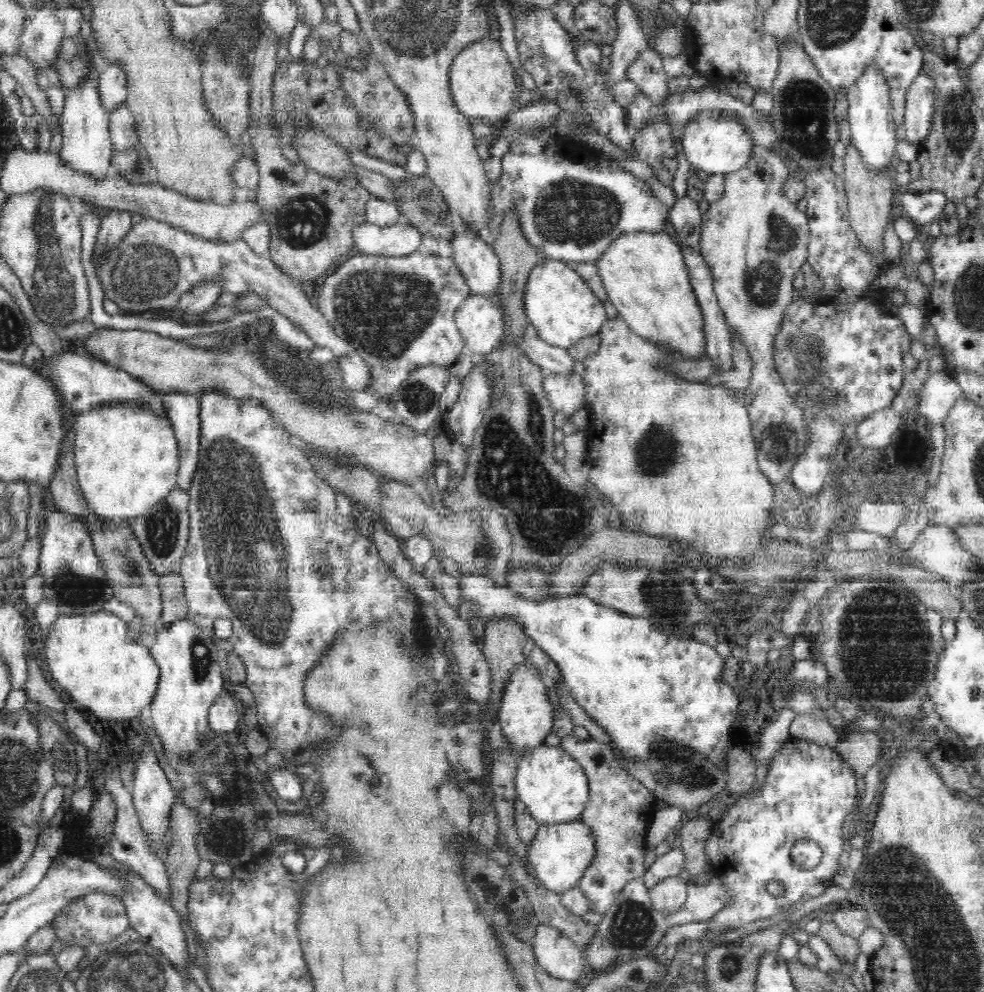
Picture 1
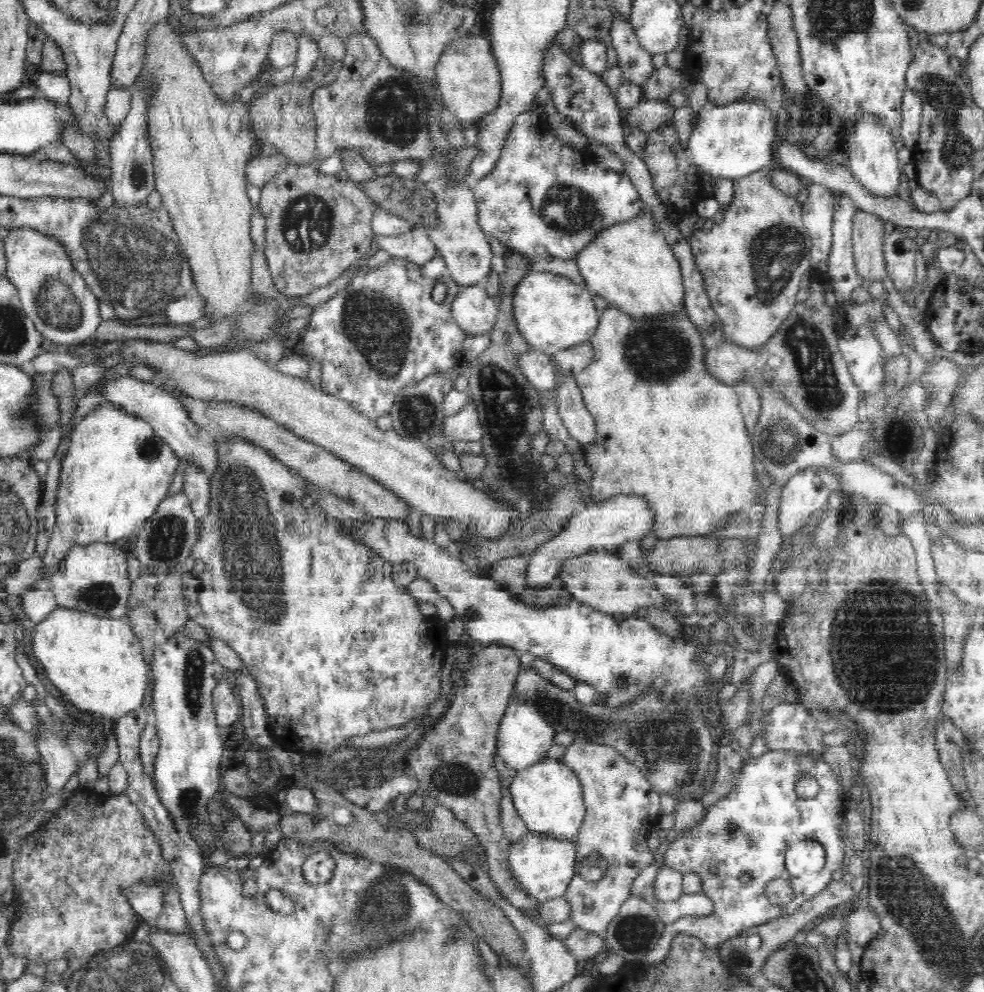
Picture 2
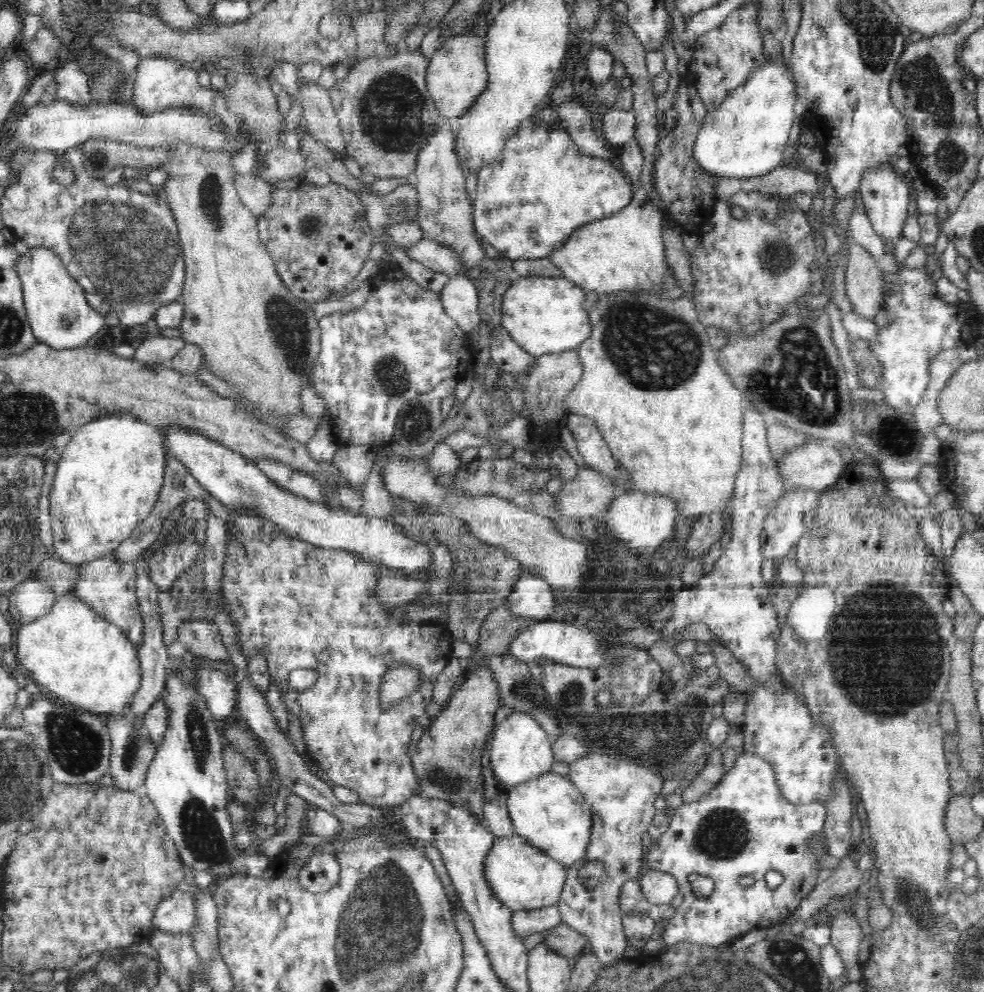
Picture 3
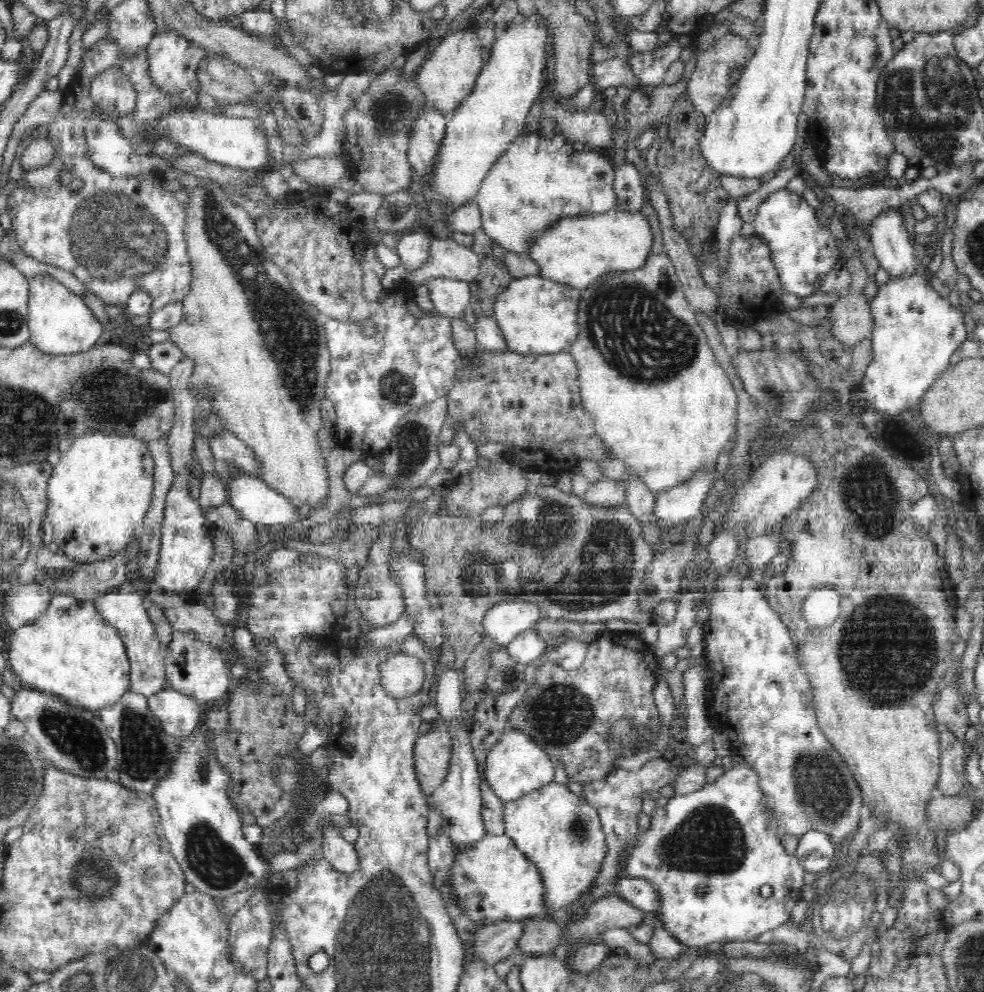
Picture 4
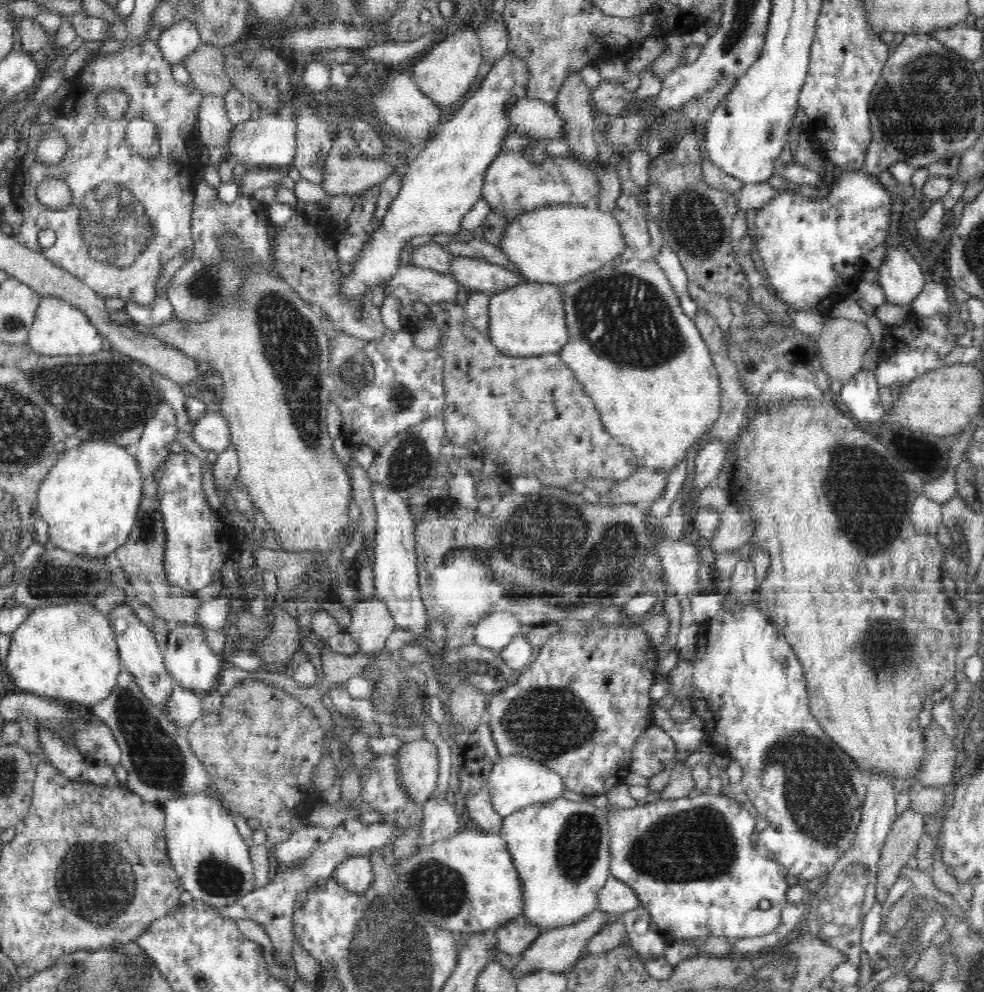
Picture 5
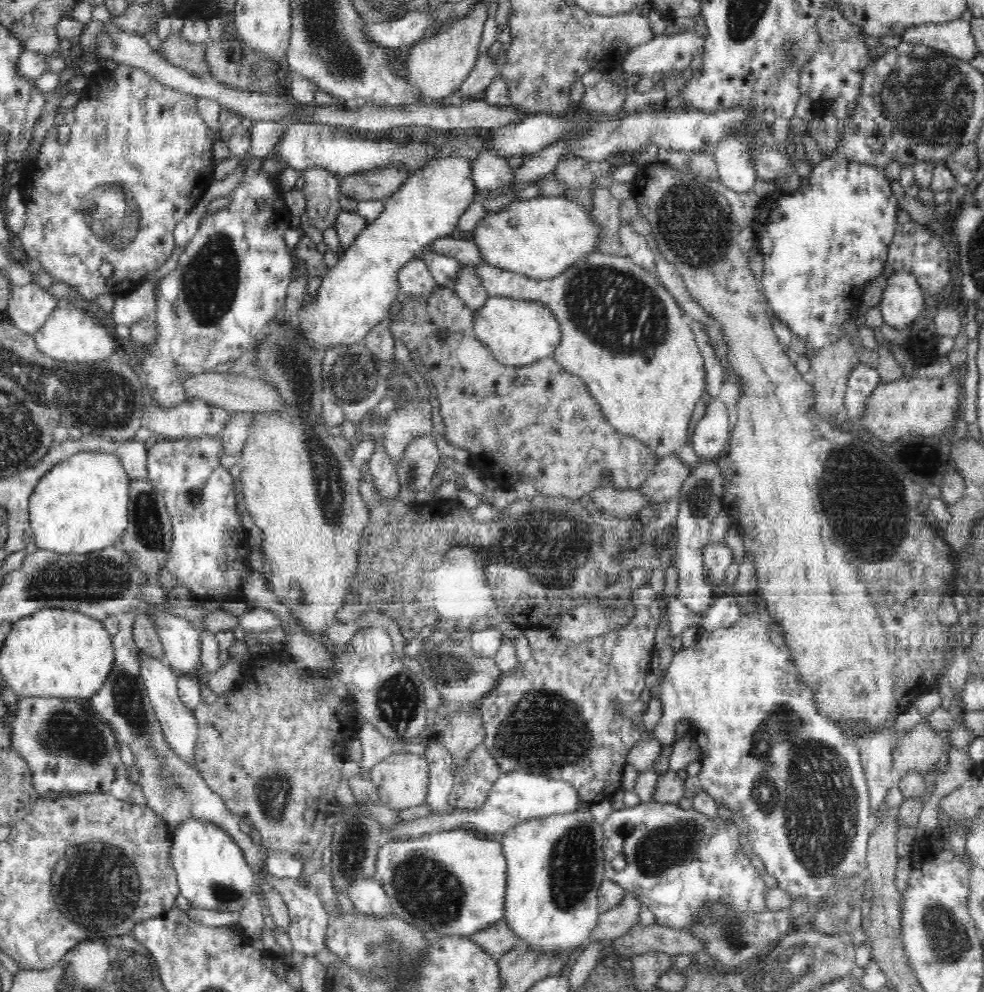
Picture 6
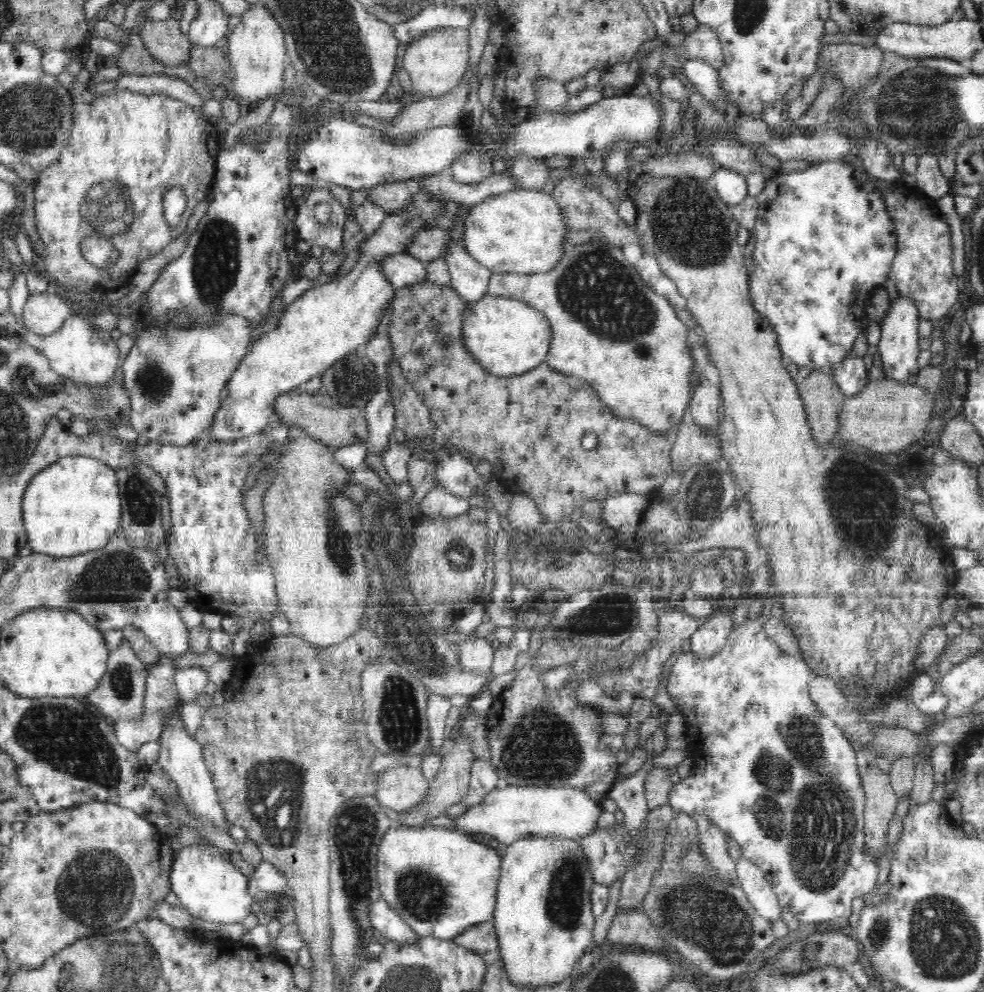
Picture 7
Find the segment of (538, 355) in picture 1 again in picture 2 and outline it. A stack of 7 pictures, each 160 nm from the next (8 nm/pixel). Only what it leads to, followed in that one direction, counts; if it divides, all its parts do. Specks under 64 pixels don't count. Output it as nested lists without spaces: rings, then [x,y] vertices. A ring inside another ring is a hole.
[[[558,372],[557,378],[557,409],[569,437],[578,441],[581,447],[584,444],[592,444],[597,436],[596,423],[584,404],[576,377],[563,378]]]

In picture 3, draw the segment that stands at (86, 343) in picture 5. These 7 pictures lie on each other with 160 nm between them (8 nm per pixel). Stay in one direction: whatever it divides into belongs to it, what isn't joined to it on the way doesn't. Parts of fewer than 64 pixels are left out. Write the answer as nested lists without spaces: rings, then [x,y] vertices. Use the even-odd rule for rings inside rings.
[[[43,245],[26,249],[15,261],[13,270],[20,277],[27,319],[38,342],[56,350],[78,348],[106,328],[105,315],[88,304],[84,288],[71,277],[54,249]]]

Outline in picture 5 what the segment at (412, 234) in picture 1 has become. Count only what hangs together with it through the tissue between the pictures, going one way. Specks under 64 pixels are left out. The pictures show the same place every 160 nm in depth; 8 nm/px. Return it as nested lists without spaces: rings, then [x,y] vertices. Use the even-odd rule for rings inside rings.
[[[452,253],[449,256],[448,268],[453,278],[468,291],[482,291],[494,295],[526,280],[520,273],[504,269],[486,260],[475,257],[460,256]]]

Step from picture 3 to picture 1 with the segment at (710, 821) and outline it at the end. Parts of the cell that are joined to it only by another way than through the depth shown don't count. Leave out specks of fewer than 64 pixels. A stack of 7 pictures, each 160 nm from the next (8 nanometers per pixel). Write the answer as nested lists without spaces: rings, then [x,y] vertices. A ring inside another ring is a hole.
[[[791,737],[785,741],[784,746],[772,757],[768,764],[768,777],[765,778],[761,789],[751,797],[742,794],[730,808],[715,823],[711,830],[711,837],[705,842],[705,851],[708,862],[713,868],[712,874],[723,878],[723,887],[727,894],[726,908],[718,915],[702,922],[679,924],[668,929],[664,938],[651,950],[650,957],[660,962],[664,967],[670,965],[677,947],[684,940],[702,940],[712,930],[738,930],[754,920],[770,918],[774,914],[780,914],[795,904],[800,906],[807,898],[814,898],[822,894],[833,882],[840,858],[844,852],[844,840],[847,836],[844,822],[846,816],[852,812],[857,797],[859,785],[856,775],[852,773],[850,766],[836,752],[834,746],[818,745],[814,741],[800,740],[800,737]],[[810,839],[822,847],[820,864],[814,869],[806,870],[794,866],[790,858],[790,849],[794,843]],[[770,881],[778,881],[784,885],[784,894],[774,898],[765,886]]]

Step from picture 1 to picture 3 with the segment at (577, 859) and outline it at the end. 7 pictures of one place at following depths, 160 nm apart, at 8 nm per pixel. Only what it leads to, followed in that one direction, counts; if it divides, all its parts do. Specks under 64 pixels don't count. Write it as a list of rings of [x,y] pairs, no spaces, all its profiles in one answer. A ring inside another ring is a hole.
[[[516,833],[495,839],[484,859],[484,878],[493,895],[513,912],[518,910],[542,909],[556,905],[560,900],[567,877],[566,865],[555,860],[543,849],[528,844]]]

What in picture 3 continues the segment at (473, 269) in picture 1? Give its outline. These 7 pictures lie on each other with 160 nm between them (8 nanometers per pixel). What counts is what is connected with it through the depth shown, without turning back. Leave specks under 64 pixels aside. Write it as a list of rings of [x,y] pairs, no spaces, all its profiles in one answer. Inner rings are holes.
[[[441,118],[438,120],[438,122],[435,124],[435,131],[434,134],[428,138],[428,142],[426,145],[424,145],[424,148],[422,148],[422,152],[420,152],[420,155],[418,156],[418,164],[416,164],[416,169],[413,171],[414,177],[416,177],[416,191],[418,192],[418,204],[417,204],[417,223],[419,226],[422,226],[423,235],[425,238],[432,239],[441,245],[444,245],[445,247],[448,247],[449,250],[452,250],[453,254],[456,254],[457,258],[460,258],[460,268],[461,268],[461,260],[464,260],[464,266],[466,268],[476,267],[476,264],[480,264],[483,260],[483,256],[486,255],[484,250],[482,250],[482,246],[480,246],[480,242],[476,240],[476,235],[474,234],[474,217],[473,217],[473,208],[474,204],[472,198],[470,195],[468,195],[468,192],[466,192],[466,177],[464,175],[464,171],[462,171],[462,168],[459,167],[459,161],[458,156],[455,152],[455,142],[456,142],[456,134],[454,134],[454,130],[452,130],[452,124],[450,123],[450,119],[444,119]]]

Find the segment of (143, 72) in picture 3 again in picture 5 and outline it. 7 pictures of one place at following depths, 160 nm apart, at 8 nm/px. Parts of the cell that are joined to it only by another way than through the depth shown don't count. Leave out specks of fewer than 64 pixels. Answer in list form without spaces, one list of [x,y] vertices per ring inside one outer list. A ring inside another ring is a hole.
[[[191,20],[172,24],[170,28],[161,32],[157,42],[164,62],[170,66],[183,64],[187,56],[202,44],[198,27]]]

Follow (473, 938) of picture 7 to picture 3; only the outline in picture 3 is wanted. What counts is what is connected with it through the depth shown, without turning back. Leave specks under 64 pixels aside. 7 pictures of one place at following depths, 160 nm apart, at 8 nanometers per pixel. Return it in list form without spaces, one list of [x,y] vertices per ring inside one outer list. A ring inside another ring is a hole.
[[[560,923],[553,929],[544,932],[543,943],[565,957],[584,953],[590,947],[588,937],[566,923]]]

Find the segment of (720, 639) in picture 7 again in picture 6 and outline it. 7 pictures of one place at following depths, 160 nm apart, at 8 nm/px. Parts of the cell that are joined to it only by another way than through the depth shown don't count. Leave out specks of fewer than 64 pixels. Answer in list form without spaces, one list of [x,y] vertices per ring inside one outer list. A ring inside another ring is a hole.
[[[724,592],[722,596],[715,595],[710,608],[701,618],[699,626],[710,631],[731,627],[734,621],[741,617],[739,606],[736,604],[734,592]]]

